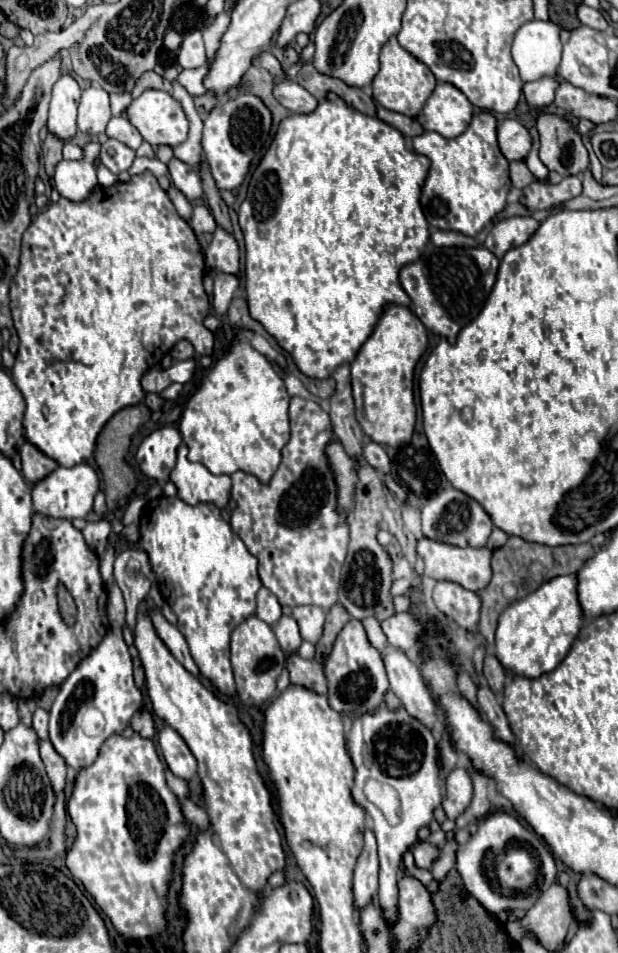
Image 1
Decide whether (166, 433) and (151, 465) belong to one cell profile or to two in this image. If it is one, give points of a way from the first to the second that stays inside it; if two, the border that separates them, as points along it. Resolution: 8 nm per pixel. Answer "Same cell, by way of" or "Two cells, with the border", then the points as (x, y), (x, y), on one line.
Same cell, by way of (173, 442), (160, 450), (152, 465)

